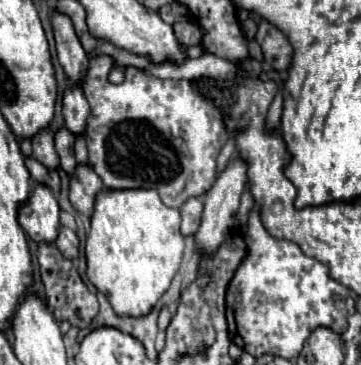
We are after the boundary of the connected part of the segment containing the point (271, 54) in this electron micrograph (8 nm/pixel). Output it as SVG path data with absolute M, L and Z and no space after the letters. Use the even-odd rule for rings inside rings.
M261 20L255 40L259 42L263 56L265 56L265 62L269 66L273 66L275 70L287 70L289 68L293 48L291 48L291 42L285 38L285 34L279 28L269 24L267 20Z

